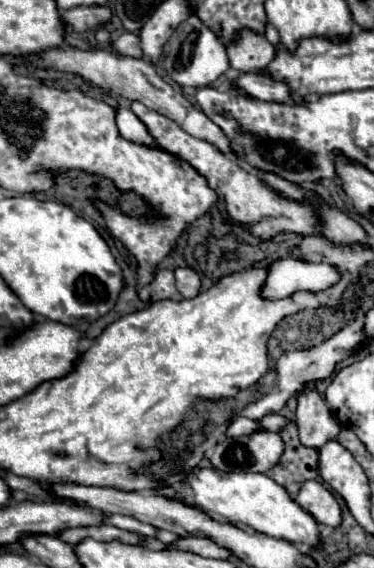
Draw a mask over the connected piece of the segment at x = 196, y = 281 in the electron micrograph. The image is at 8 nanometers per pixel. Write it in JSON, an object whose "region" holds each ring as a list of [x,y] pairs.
{"region":[[[179,267],[175,269],[175,281],[177,281],[177,289],[185,299],[191,299],[199,293],[201,289],[201,279],[197,275],[195,269],[191,267]]]}

